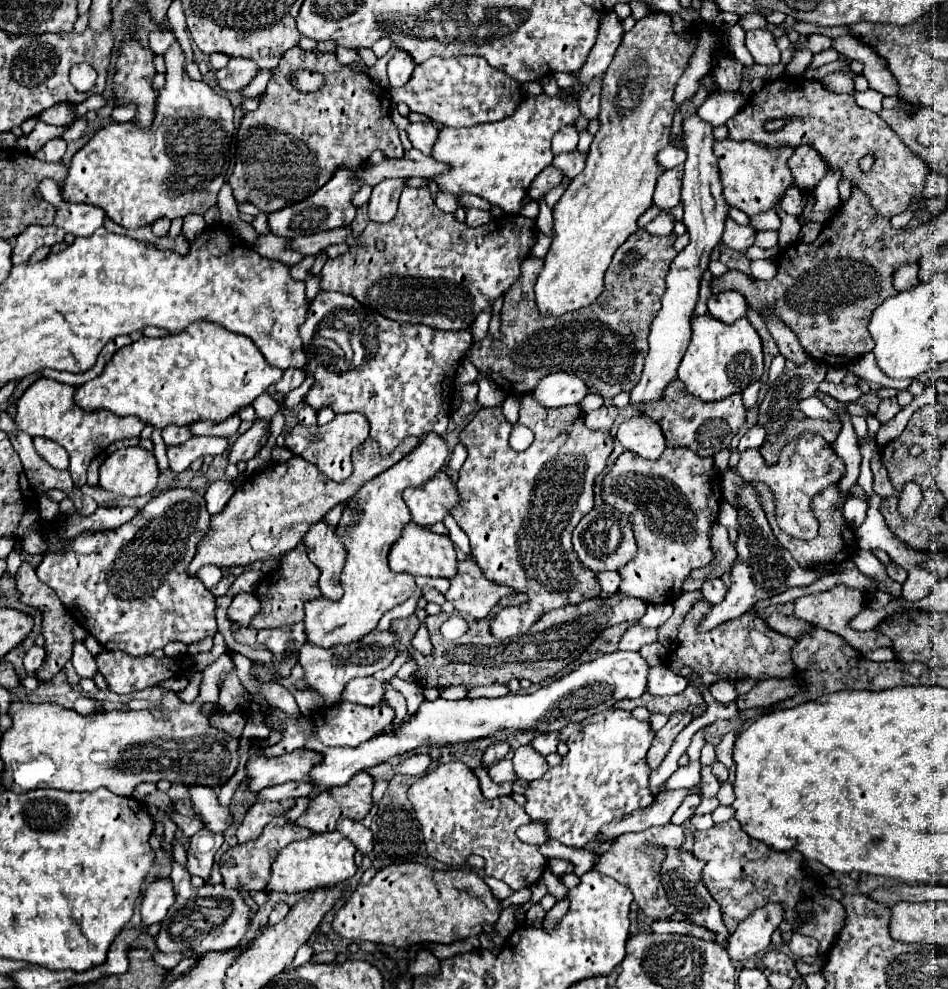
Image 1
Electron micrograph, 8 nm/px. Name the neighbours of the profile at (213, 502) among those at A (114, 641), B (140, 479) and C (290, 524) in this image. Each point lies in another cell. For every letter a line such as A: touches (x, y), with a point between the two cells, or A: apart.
A: touches (205, 504)
B: apart
C: touches (227, 503)

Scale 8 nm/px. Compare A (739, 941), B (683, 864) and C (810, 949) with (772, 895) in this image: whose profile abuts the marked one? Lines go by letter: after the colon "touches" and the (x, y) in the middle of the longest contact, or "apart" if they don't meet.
A: touches (762, 907)
B: touches (705, 884)
C: touches (811, 937)

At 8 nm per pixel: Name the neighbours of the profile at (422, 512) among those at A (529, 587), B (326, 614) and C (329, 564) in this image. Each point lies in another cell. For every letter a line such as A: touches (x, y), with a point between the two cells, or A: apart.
A: touches (459, 498)
B: touches (416, 487)
C: apart

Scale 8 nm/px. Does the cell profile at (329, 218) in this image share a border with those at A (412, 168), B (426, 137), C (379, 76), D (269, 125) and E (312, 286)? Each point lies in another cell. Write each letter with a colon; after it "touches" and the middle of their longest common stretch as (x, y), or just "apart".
A: touches (358, 176)
B: apart
C: apart
D: touches (314, 191)
E: apart

